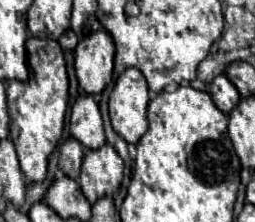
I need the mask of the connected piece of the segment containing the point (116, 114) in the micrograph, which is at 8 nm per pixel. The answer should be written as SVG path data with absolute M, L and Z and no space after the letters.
M130 69L124 71L112 93L110 93L110 121L112 129L126 141L126 143L138 143L138 139L148 129L146 119L146 107L148 107L148 87L146 79L138 75L138 71Z

